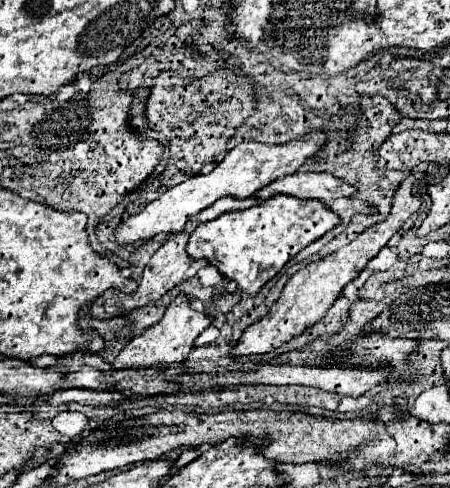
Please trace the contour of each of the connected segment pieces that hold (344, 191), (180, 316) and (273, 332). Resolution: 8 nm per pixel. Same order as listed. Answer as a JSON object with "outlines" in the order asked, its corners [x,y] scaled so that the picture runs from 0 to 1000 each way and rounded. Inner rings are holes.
{"outlines":[[[[656,352],[633,365],[616,365],[598,381],[580,385],[571,393],[571,406],[589,410],[589,406],[602,406],[607,398],[642,398],[642,402],[660,402],[660,406],[704,406],[704,410],[731,418],[744,406],[784,402],[789,393],[793,393],[789,381],[767,377],[762,369],[744,365],[740,357]]],[[[398,602],[367,635],[367,648],[318,676],[309,689],[291,693],[282,709],[264,721],[264,730],[251,738],[251,754],[331,754],[349,746],[384,746],[384,742],[407,742],[416,738],[433,693],[469,664],[469,652],[460,643],[429,643],[424,631],[424,611],[416,602]]],[[[918,352],[913,361],[904,361],[882,393],[873,398],[869,410],[869,434],[856,451],[847,451],[833,463],[811,467],[789,492],[780,492],[776,500],[767,500],[762,508],[753,508],[740,520],[727,520],[722,529],[704,533],[704,537],[687,537],[678,549],[669,549],[664,557],[656,557],[642,578],[629,590],[629,602],[620,607],[620,615],[602,627],[598,643],[580,656],[571,656],[567,664],[558,664],[536,697],[527,701],[527,709],[513,717],[513,730],[553,730],[553,725],[589,725],[602,721],[611,713],[620,713],[624,705],[642,701],[656,684],[669,684],[678,672],[696,668],[740,623],[740,615],[749,611],[749,602],[767,590],[771,578],[780,578],[807,549],[811,541],[842,520],[842,512],[864,496],[864,488],[896,463],[896,455],[931,426],[931,410],[918,398],[918,381],[944,365],[944,352]]]]}

